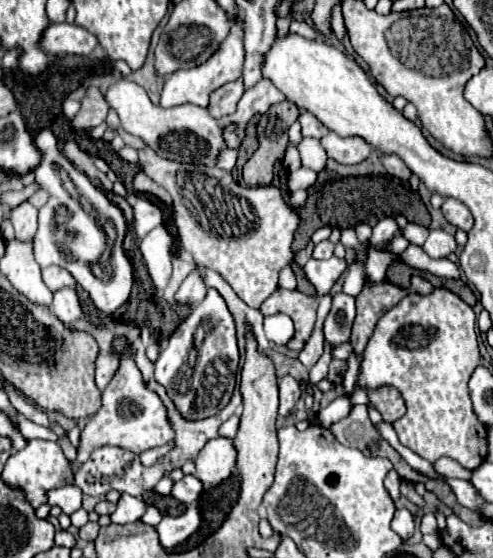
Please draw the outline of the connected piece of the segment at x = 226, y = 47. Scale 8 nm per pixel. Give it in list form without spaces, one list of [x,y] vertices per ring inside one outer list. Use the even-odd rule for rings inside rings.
[[[229,18],[231,22],[231,32],[227,34],[227,38],[219,44],[219,50],[203,64],[193,66],[191,70],[177,70],[175,74],[171,74],[165,80],[165,86],[161,90],[161,106],[163,108],[171,108],[171,106],[179,106],[179,104],[197,104],[201,108],[209,106],[209,96],[223,84],[227,82],[235,82],[239,80],[241,72],[243,72],[243,62],[245,62],[245,48],[243,48],[243,38],[245,38],[245,22],[239,18]]]

